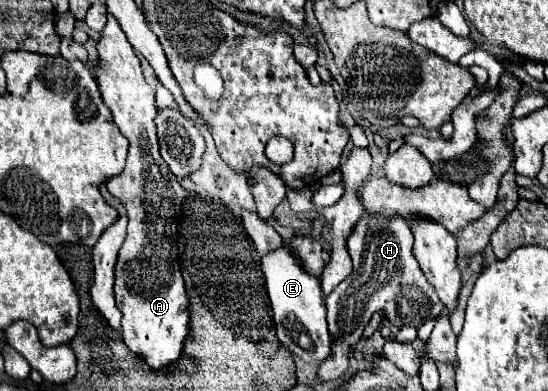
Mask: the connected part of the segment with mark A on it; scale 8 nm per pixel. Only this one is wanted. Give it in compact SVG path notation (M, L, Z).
M108 16L108 24L102 30L98 54L102 64L102 70L98 72L98 86L104 104L112 110L114 124L130 142L126 168L106 182L108 192L124 204L130 220L128 236L116 262L114 286L116 304L124 314L122 338L124 344L134 354L142 356L152 368L162 368L178 360L182 342L188 336L188 296L180 274L176 238L182 204L190 194L184 192L178 182L172 182L172 178L164 180L164 186L160 188L160 178L156 178L156 172L164 172L162 166L166 164L162 164L158 154L158 138L154 128L158 108L154 102L154 90L146 84L140 60L114 16Z

